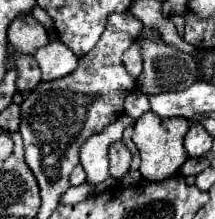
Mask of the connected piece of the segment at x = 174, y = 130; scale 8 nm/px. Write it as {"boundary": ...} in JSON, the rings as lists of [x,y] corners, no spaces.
{"boundary":[[[146,112],[136,120],[132,142],[136,144],[136,148],[140,152],[140,160],[142,160],[140,174],[146,182],[162,182],[180,170],[180,166],[188,158],[186,148],[182,144],[188,128],[190,128],[190,122],[184,118],[176,118],[176,116],[174,118],[160,118],[154,112]]]}

